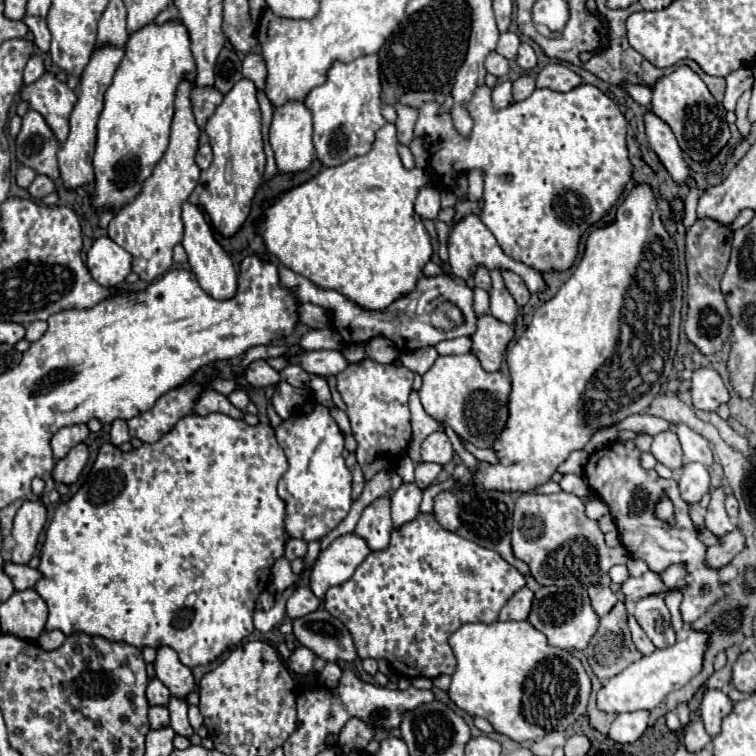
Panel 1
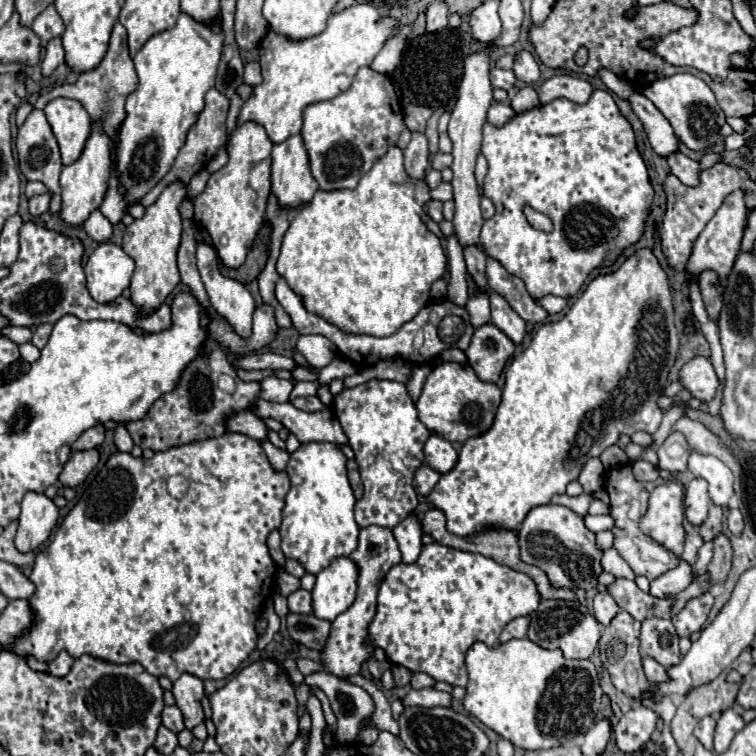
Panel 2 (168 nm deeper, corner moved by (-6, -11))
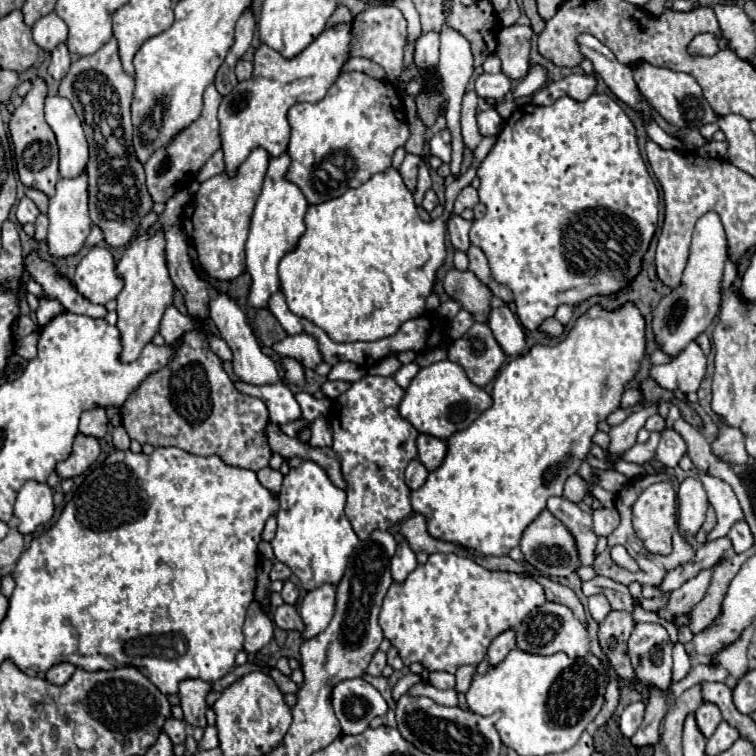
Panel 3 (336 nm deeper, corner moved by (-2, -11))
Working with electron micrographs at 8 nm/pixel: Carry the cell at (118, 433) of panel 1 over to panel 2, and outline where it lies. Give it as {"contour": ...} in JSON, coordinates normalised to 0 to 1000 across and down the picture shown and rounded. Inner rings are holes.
{"contour":[[[156,561],[156,566],[151,569],[151,587],[153,587],[153,593],[159,598],[172,598],[175,595],[177,587],[175,587],[175,579],[172,579],[172,574],[169,574],[164,561]]]}

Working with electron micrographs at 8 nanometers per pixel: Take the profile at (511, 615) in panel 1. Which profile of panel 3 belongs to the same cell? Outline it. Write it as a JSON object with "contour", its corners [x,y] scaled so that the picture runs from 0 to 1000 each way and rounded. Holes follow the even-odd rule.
{"contour":[[[669,833],[669,836],[659,839],[659,841],[651,847],[648,857],[646,857],[648,881],[661,878],[661,876],[672,868],[672,862],[680,860],[680,857],[683,857],[683,839],[680,839],[680,833]]]}

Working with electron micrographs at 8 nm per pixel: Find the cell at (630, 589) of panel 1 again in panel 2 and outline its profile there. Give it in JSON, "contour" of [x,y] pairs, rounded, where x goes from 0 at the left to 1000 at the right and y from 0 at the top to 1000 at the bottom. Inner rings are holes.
{"contour":[[[899,743],[892,754],[876,759],[873,765],[860,770],[860,786],[868,791],[884,791],[902,783],[918,767],[915,751],[907,743]]]}

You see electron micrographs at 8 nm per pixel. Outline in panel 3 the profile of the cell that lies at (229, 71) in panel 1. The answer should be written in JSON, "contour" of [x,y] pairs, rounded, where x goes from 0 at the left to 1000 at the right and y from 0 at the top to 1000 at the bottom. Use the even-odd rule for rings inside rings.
{"contour":[[[288,198],[272,217],[270,217],[270,222],[265,225],[265,230],[259,233],[259,238],[262,241],[270,241],[270,238],[275,238],[275,235],[280,235],[280,233],[286,233],[286,230],[294,230],[296,228],[296,209],[294,209],[294,198]]]}

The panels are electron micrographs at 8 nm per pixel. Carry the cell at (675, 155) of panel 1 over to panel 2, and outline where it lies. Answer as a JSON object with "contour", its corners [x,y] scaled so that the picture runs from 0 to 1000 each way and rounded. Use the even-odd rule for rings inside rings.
{"contour":[[[839,122],[833,127],[833,138],[836,138],[839,151],[852,164],[852,172],[857,177],[857,185],[860,185],[860,193],[865,196],[865,201],[876,209],[884,209],[886,204],[897,201],[899,188],[897,188],[886,161],[873,151],[873,146],[847,122]]]}

